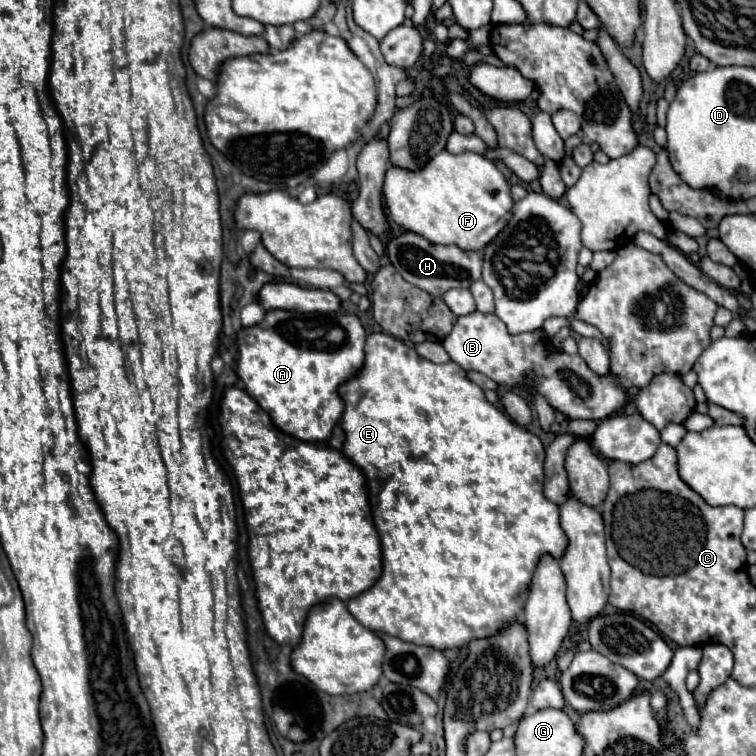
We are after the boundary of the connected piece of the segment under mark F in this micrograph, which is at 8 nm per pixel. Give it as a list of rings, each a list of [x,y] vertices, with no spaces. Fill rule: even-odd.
[[[446,149],[418,171],[390,165],[384,177],[382,199],[390,219],[406,231],[414,231],[430,239],[430,243],[454,243],[476,251],[482,251],[506,227],[514,203],[508,181],[492,161],[472,151],[452,155]]]

